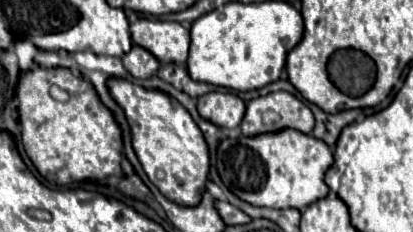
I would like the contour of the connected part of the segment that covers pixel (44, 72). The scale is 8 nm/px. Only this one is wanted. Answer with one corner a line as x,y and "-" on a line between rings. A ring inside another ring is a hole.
35,67
21,77
17,99
23,145
43,179
57,185
69,185
85,179
99,181
109,175
121,175
121,129
111,111
99,101
89,81
77,79
65,67
-
51,85
59,85
63,91
67,91
69,99
53,99
49,95

